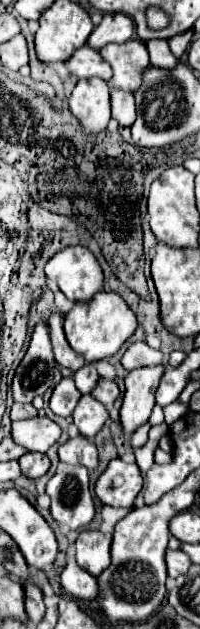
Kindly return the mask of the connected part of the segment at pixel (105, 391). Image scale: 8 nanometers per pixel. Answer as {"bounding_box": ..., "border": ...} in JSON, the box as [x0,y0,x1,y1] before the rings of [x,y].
{"bounding_box":[91,379,119,405],"border":[[[101,379],[99,385],[93,389],[91,393],[97,401],[101,401],[103,405],[111,405],[115,403],[115,399],[119,397],[119,387],[115,381],[107,381],[107,379]]]}

